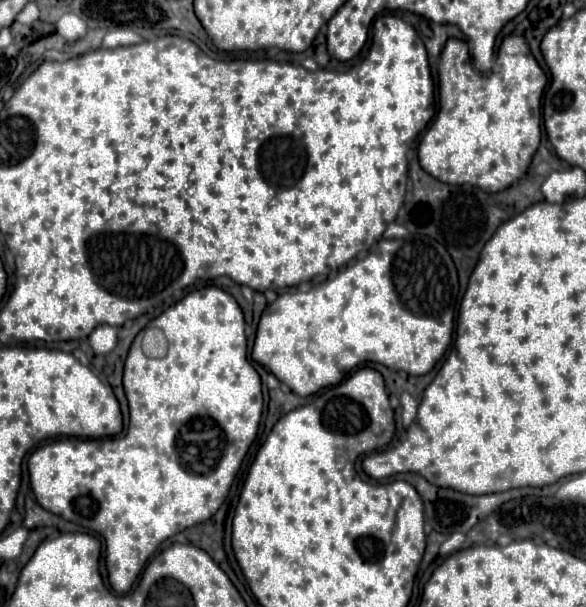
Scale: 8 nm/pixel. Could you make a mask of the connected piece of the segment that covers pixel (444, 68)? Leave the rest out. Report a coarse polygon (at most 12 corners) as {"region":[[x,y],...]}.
{"region":[[524,36],[492,70],[450,38],[420,166],[498,192],[540,144],[546,74]]}

